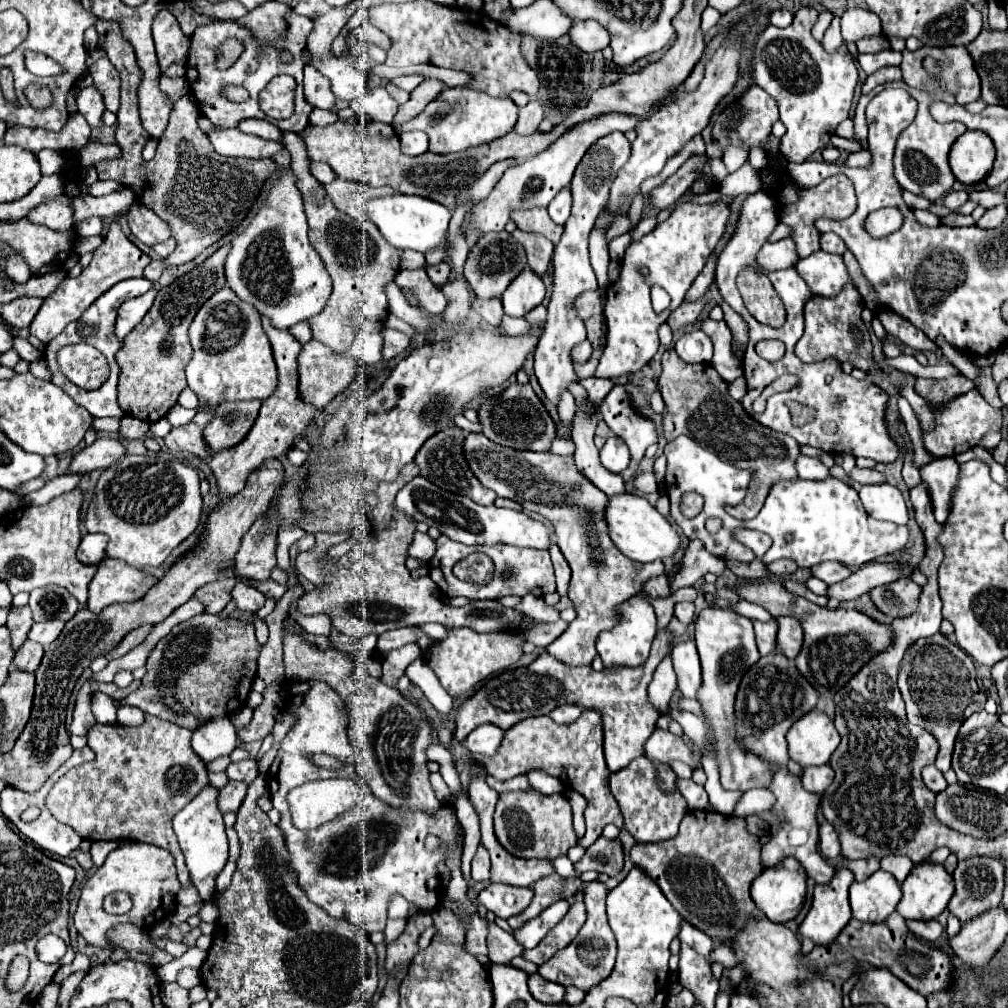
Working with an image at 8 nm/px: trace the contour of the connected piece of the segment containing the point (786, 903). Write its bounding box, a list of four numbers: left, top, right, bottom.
[751,857,807,923]

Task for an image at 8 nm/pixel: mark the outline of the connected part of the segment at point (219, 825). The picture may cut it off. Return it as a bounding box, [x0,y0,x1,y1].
[173,787,229,899]

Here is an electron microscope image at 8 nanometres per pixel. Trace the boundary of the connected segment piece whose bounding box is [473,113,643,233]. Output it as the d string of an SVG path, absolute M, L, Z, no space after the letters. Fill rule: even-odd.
M607 113L595 121L587 121L587 123L579 123L575 127L571 127L571 131L567 131L565 135L561 135L549 149L545 149L543 153L525 159L513 167L509 167L505 171L505 175L501 177L501 181L495 185L495 189L491 191L491 195L487 199L483 199L473 213L473 225L479 227L479 231L489 233L489 231L503 231L503 227L509 221L509 211L513 209L533 209L533 207L547 207L551 203L551 199L555 199L555 195L567 187L571 183L573 171L577 167L577 163L581 161L581 157L585 155L585 151L603 135L611 133L611 131L629 131L635 129L635 125L641 121L643 117L635 117L635 115L621 115L621 113Z

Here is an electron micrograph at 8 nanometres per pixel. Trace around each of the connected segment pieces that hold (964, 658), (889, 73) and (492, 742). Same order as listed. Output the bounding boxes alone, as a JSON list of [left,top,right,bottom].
[[899,633,987,773],[863,67,901,93],[463,723,503,757]]

